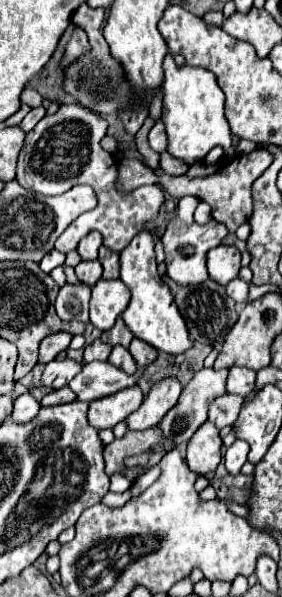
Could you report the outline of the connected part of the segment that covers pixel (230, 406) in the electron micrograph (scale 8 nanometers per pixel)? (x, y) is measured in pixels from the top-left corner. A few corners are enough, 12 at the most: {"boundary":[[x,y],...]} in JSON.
{"boundary":[[223,394],[209,406],[209,422],[233,426],[243,398]]}

